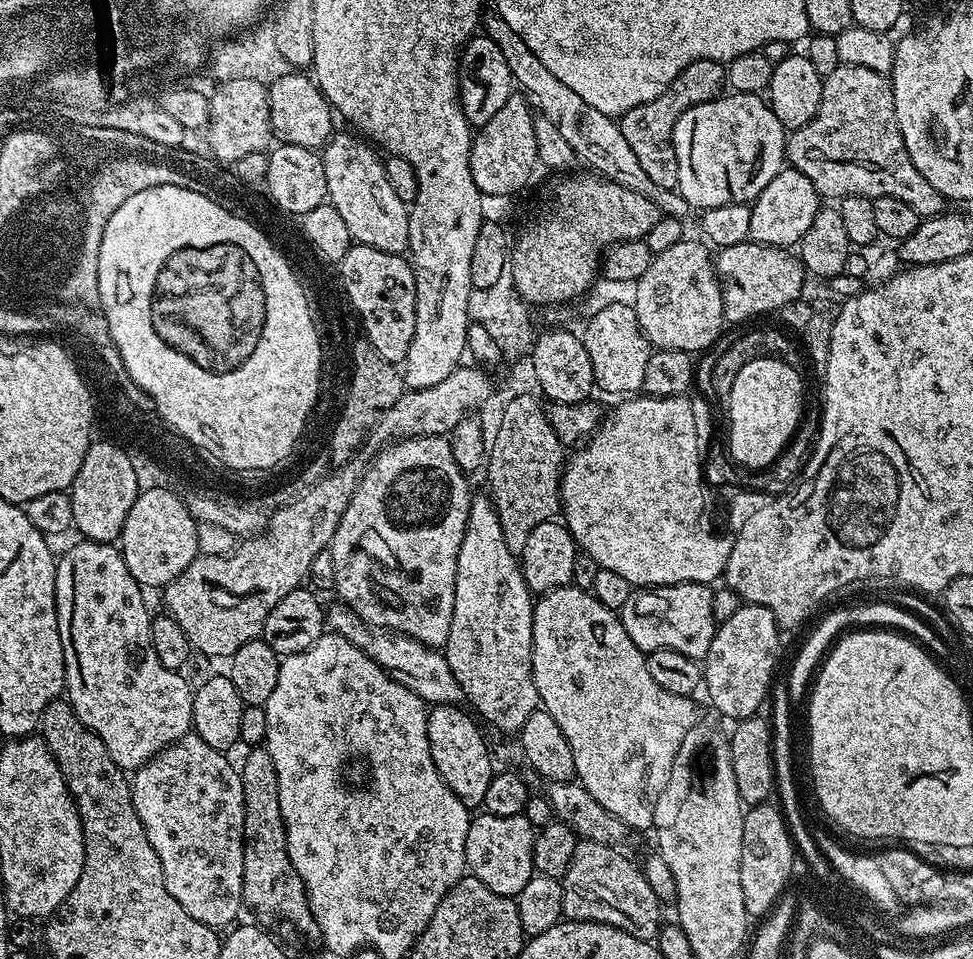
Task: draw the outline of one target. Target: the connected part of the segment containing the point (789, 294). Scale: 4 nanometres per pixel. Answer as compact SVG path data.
M745 242L715 253L716 274L720 278L725 321L748 320L763 312L779 313L788 303L801 299L806 273L799 255L787 248Z

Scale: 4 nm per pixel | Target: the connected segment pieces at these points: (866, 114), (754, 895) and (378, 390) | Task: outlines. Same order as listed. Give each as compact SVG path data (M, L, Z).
M839 64L828 76L824 77L822 86L822 102L818 106L818 114L806 126L793 128L786 136L786 160L793 168L797 168L810 182L814 182L814 190L818 190L821 198L839 202L844 196L885 196L886 198L902 198L902 202L910 205L922 217L939 216L945 211L946 198L914 166L910 154L906 150L906 142L902 138L902 130L898 126L898 118L894 110L894 94L891 79L883 72L875 72L866 66Z
M772 802L751 805L744 814L742 834L742 861L739 867L742 879L742 896L749 917L762 918L789 887L796 858L787 821L782 810Z
M360 338L360 341L352 348L352 377L348 380L348 393L343 393L342 407L336 417L336 425L332 437L326 443L326 449L332 455L333 465L347 464L363 449L368 435L374 430L378 418L406 390L406 385L401 369L395 364L386 362L378 350L369 344L367 339Z

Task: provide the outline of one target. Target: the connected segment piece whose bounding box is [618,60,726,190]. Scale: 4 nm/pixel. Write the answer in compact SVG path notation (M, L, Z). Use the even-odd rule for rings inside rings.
M721 61L690 62L690 66L686 66L682 70L682 74L678 74L678 78L674 78L674 82L670 82L670 86L666 86L666 90L662 90L662 94L658 94L658 98L654 98L642 106L634 106L634 110L619 117L618 123L622 134L626 136L626 141L630 142L630 147L634 150L639 165L642 166L655 186L661 190L676 188L678 154L674 150L672 131L678 118L682 118L682 114L686 114L686 110L716 99L725 91L725 88L726 68Z

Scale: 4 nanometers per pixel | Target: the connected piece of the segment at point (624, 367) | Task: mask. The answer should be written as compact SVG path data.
M631 303L608 304L598 309L582 331L582 339L586 354L590 354L590 366L594 366L599 391L613 392L616 398L624 398L643 389L646 362L650 362L654 349L638 326L636 310Z

